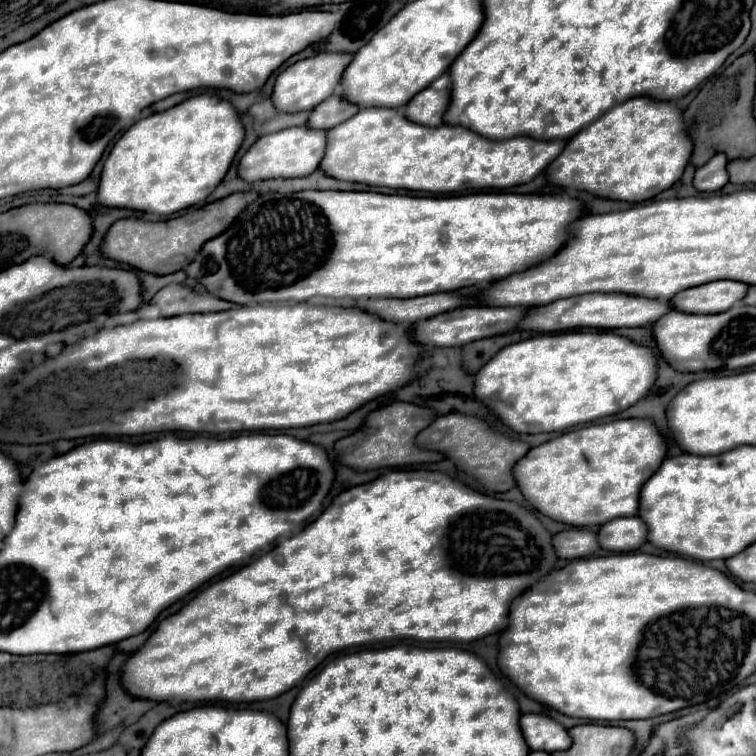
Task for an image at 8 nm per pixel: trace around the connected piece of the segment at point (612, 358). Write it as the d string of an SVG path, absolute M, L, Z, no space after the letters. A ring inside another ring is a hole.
M558 332L540 334L502 348L476 374L476 398L488 404L506 426L520 434L560 432L576 424L594 422L604 416L618 414L642 400L654 386L658 376L658 360L648 346L636 344L614 332Z

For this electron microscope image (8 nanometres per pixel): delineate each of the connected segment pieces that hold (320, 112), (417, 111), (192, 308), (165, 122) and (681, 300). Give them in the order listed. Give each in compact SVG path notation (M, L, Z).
M334 94L334 96L330 96L328 100L324 100L322 104L318 104L312 110L308 126L310 128L326 128L326 130L330 130L330 128L338 126L340 122L348 120L350 116L354 116L358 110L360 110L360 106L352 104L350 100L346 100L340 94Z
M424 88L418 92L406 106L404 114L408 120L424 126L440 126L444 122L444 114L450 106L450 90L434 90Z
M172 284L162 288L152 298L152 304L156 304L162 310L162 316L178 316L190 312L218 312L234 308L232 302L218 300L206 292L194 292L182 284Z
M196 94L132 124L114 144L100 176L98 202L170 216L204 202L226 176L244 142L244 126L234 104L216 94Z
M716 280L696 288L688 288L678 292L670 302L680 312L690 314L718 314L734 304L742 302L746 296L748 284L734 282L734 280Z

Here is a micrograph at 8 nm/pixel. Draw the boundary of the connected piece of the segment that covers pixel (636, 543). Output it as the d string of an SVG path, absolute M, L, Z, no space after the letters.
M638 516L606 522L598 530L598 542L606 550L632 552L646 542L646 524Z

